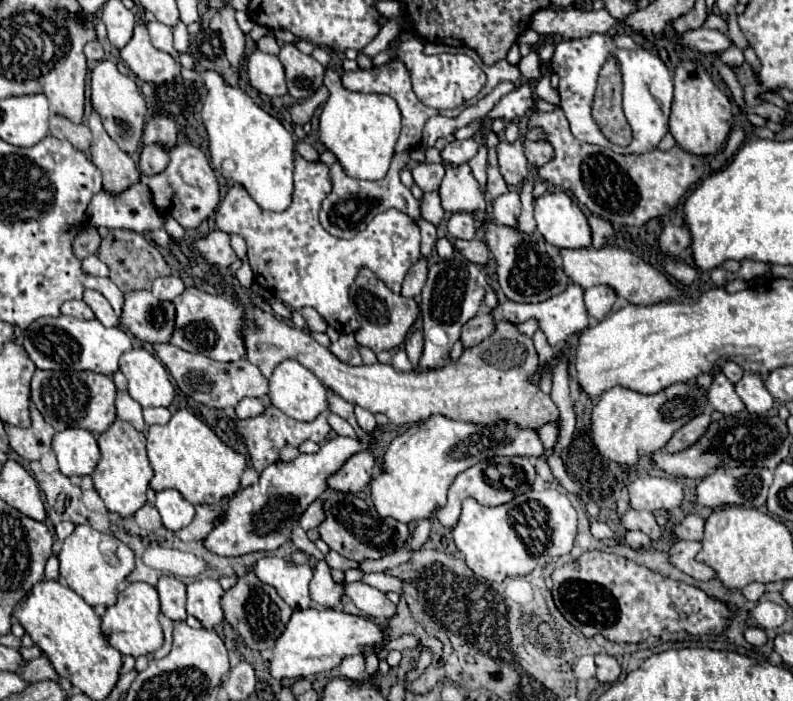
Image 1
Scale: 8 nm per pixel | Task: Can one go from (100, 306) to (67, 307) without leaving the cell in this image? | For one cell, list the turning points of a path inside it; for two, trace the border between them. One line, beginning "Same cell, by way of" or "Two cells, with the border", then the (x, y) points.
Two cells, with the border (83, 299), (84, 302), (86, 302), (86, 304), (90, 306), (92, 312), (94, 312), (95, 314), (95, 317)

